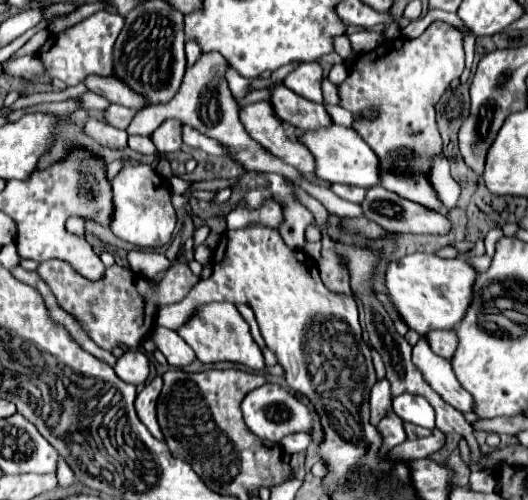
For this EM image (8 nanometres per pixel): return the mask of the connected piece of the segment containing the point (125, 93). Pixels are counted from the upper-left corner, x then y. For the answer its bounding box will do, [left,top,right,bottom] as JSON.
[84,76,148,110]

